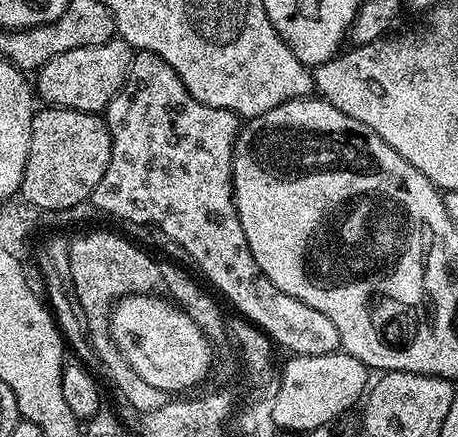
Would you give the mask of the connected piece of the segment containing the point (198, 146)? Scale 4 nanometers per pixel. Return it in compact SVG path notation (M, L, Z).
M139 51L132 56L126 85L107 105L105 120L107 130L111 132L111 158L109 167L105 167L105 175L101 175L101 183L97 183L91 192L90 204L123 221L136 221L139 225L152 221L199 264L200 271L227 296L228 303L241 316L248 317L256 325L255 329L266 334L276 346L284 345L288 354L312 357L333 353L340 348L337 327L333 327L321 311L313 311L313 307L301 303L301 299L293 299L293 295L285 295L285 291L273 287L249 251L231 186L231 156L235 136L241 128L240 118L193 99L177 71L173 71L165 59Z

